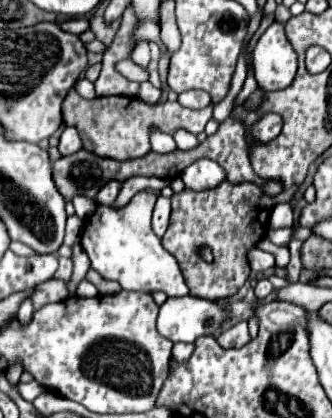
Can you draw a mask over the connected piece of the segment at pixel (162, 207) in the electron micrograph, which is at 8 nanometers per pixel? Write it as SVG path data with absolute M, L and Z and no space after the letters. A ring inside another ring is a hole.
M160 195L156 201L156 207L154 207L154 215L152 215L152 229L158 237L164 235L164 231L168 227L168 219L170 219L170 199Z

